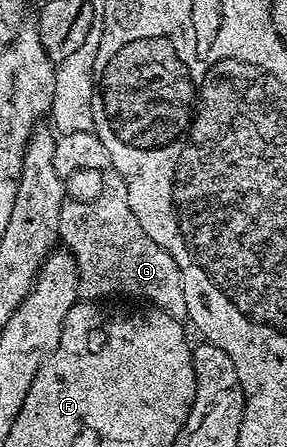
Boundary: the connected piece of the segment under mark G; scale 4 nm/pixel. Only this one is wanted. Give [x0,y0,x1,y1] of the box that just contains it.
[55,132,185,317]

